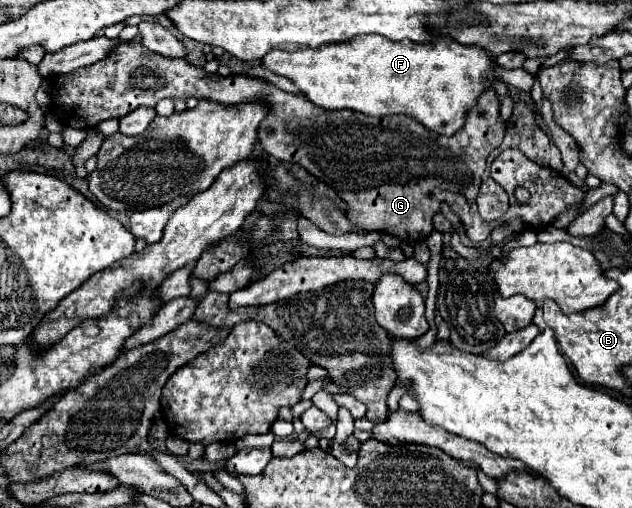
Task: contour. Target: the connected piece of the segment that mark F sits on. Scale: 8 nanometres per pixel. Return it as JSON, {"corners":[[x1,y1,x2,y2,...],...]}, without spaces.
{"corners":[[357,35,357,39,349,39,345,43,329,43,317,49,301,49,301,51,269,51,261,65,275,75,287,77,295,83,295,87,317,107,323,109,351,109,371,117,385,115,409,115,423,123,427,129,439,135,453,135,465,123,467,109,473,107,477,97,491,87,491,81,497,79,491,73,493,57,487,55,481,47,465,47,449,37,437,37,429,43,413,43,413,41,389,41,381,35]]}

